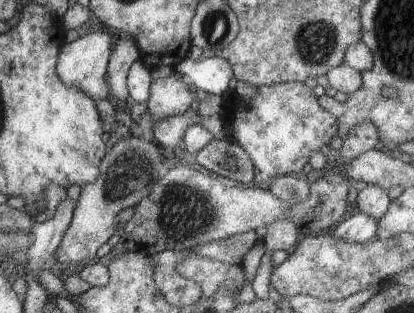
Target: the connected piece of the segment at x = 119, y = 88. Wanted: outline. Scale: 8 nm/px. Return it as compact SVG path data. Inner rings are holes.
M131 37L117 38L107 67L106 81L109 85L110 98L114 102L127 101L127 75L135 61L139 60L139 49Z

